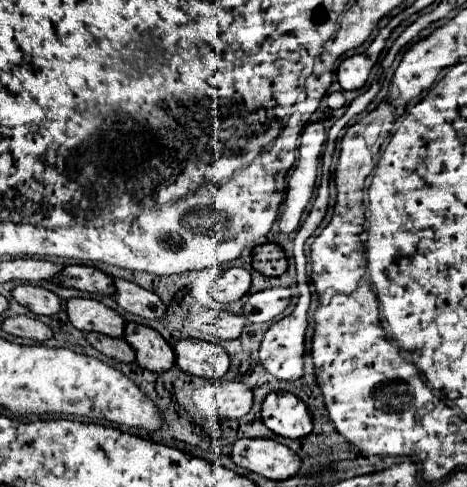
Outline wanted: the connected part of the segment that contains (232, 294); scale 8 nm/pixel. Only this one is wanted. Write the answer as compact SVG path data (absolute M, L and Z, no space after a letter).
M227 269L221 279L215 283L213 287L213 297L215 301L219 301L221 305L225 303L233 303L239 297L243 297L249 291L251 285L251 275L245 269Z

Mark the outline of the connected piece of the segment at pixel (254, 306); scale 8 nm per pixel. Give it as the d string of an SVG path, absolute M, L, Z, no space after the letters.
M271 287L251 293L243 307L243 315L249 323L273 321L285 311L285 307L289 305L289 297L291 291L285 287Z

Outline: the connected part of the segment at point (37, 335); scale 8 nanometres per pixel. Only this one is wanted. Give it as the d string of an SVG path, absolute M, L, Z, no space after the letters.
M17 315L17 317L5 319L1 329L9 335L15 335L21 339L33 339L33 341L47 341L53 337L51 329L45 323L41 323L39 319L27 317L27 315Z

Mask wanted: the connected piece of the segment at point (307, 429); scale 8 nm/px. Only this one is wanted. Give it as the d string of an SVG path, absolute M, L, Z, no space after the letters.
M275 391L263 399L261 419L275 435L299 439L311 433L311 411L289 391Z

